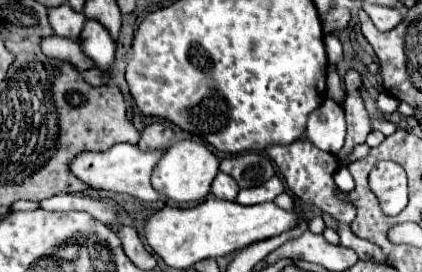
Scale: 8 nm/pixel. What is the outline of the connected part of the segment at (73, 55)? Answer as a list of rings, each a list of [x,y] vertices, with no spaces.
[[[50,36],[50,38],[44,38],[40,46],[42,46],[42,52],[46,56],[70,62],[78,70],[90,70],[90,68],[94,68],[94,62],[82,54],[82,48],[78,46],[76,40],[60,38],[60,36]]]

